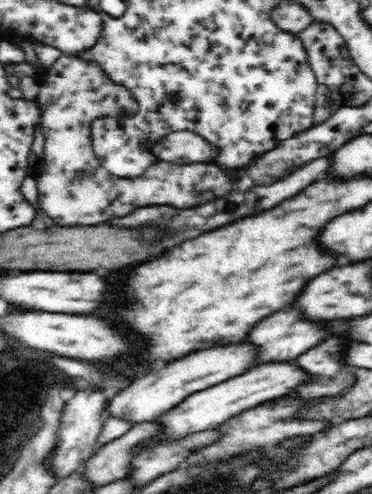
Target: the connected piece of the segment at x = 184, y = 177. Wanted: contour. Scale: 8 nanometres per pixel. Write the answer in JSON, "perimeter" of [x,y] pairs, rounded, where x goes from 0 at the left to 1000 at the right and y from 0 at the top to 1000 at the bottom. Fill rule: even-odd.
{"perimeter":[[[164,113],[108,156],[97,206],[108,215],[108,257],[121,273],[116,338],[99,346],[102,415],[159,457],[258,457],[344,435],[395,415],[535,419],[637,387],[642,370],[605,342],[578,334],[481,334],[430,324],[374,358],[331,360],[274,338],[247,296],[247,247],[293,233],[358,233],[366,200],[341,178],[301,168],[255,123],[215,113]]]}

